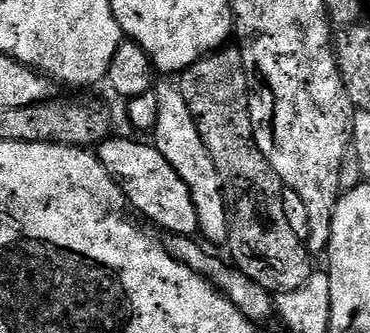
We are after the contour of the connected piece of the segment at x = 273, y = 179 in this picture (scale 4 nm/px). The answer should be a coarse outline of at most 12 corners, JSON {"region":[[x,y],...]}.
{"region":[[244,61],[178,85],[218,168],[236,269],[273,295],[314,272],[254,140]]}

